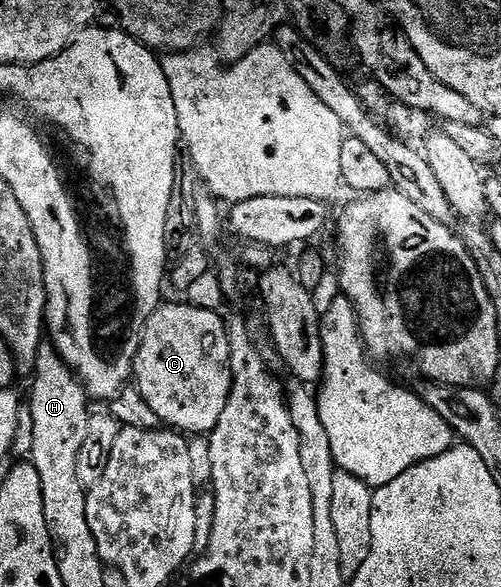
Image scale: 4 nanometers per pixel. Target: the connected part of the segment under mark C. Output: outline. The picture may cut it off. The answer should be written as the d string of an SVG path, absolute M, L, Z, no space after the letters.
M185 303L166 304L159 304L142 329L132 381L163 426L186 435L209 435L230 394L228 325L221 312Z

